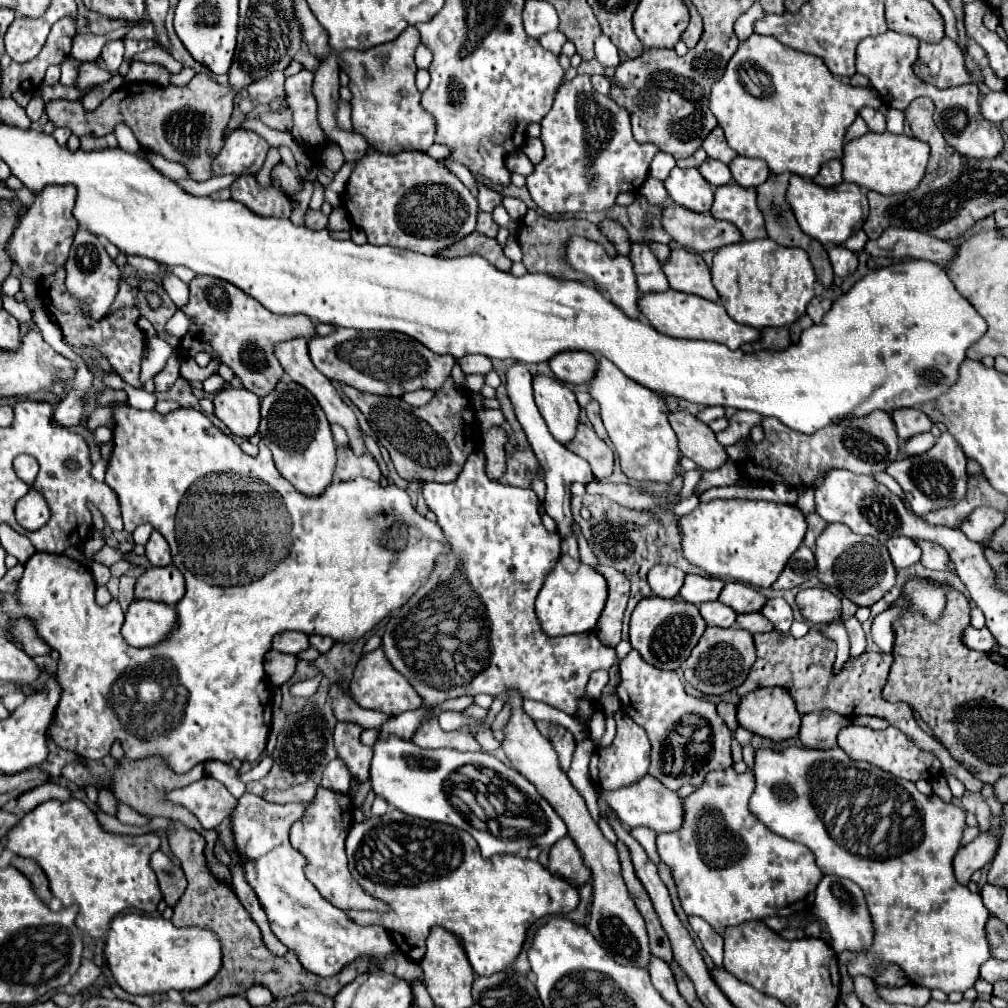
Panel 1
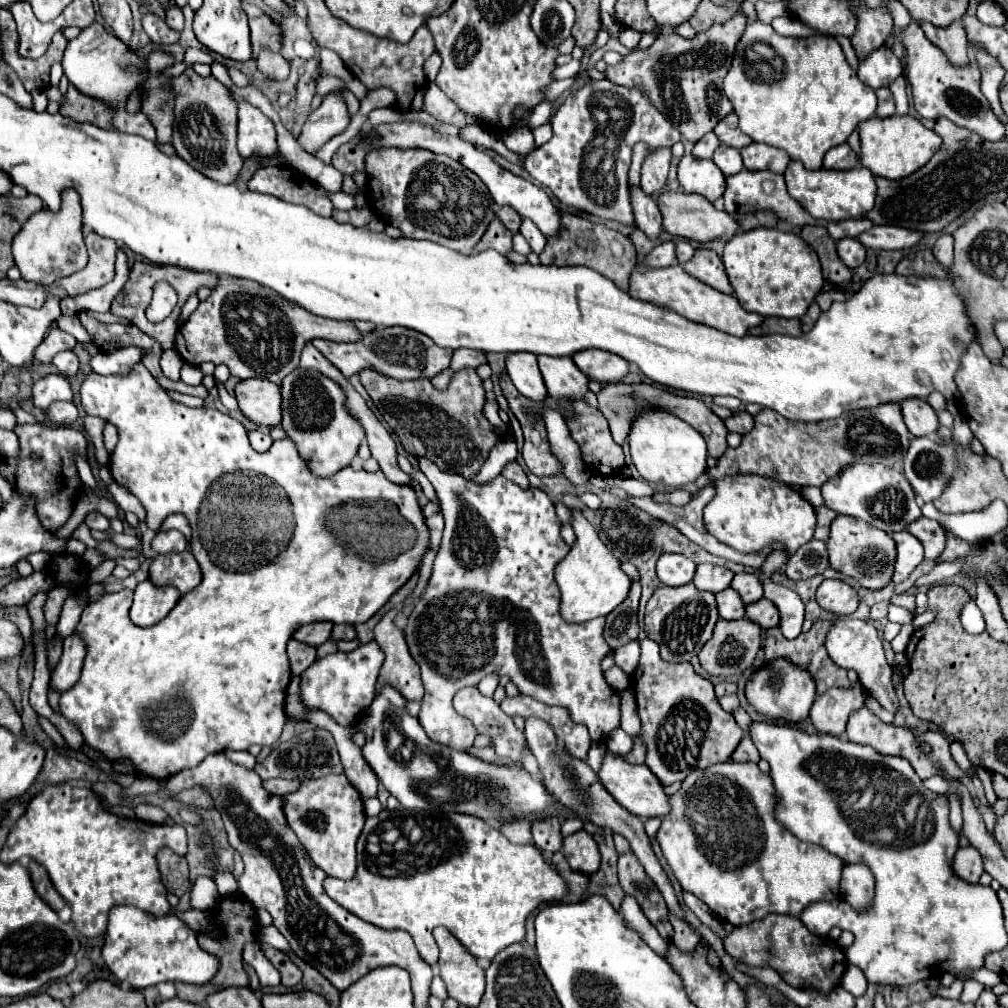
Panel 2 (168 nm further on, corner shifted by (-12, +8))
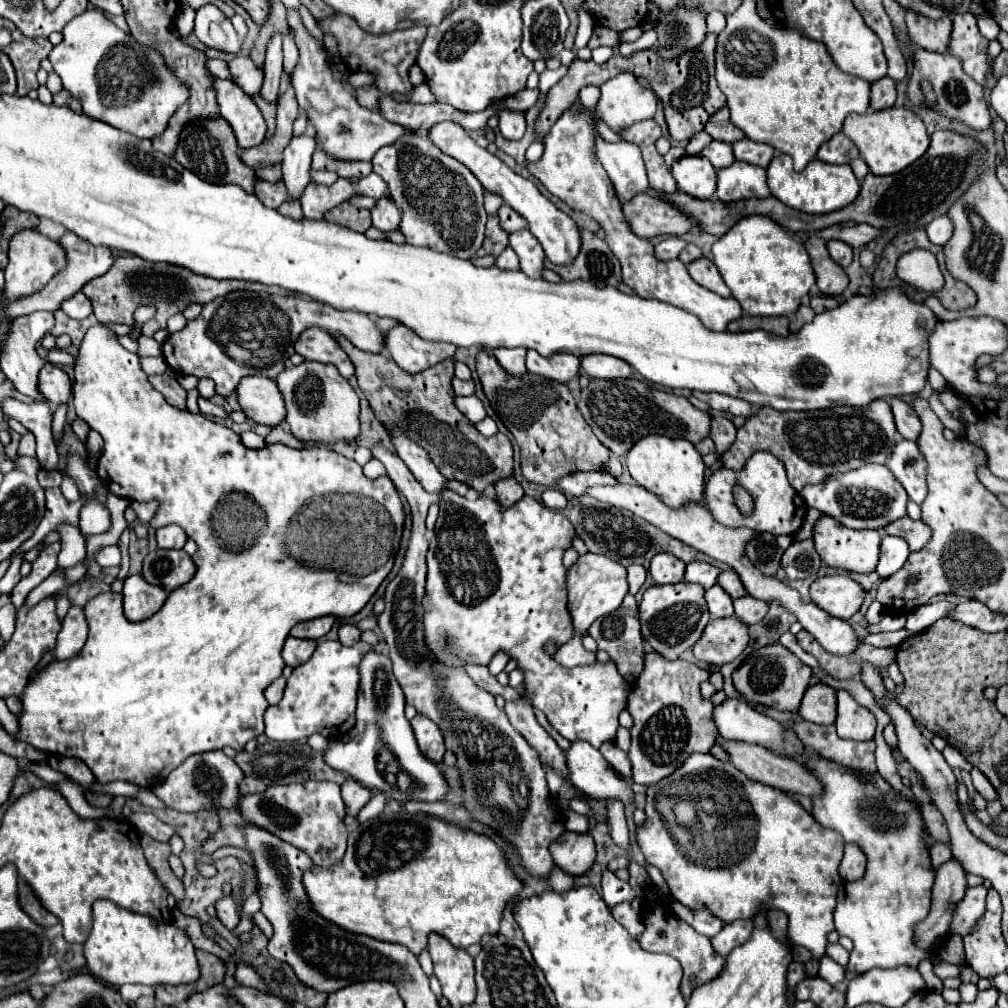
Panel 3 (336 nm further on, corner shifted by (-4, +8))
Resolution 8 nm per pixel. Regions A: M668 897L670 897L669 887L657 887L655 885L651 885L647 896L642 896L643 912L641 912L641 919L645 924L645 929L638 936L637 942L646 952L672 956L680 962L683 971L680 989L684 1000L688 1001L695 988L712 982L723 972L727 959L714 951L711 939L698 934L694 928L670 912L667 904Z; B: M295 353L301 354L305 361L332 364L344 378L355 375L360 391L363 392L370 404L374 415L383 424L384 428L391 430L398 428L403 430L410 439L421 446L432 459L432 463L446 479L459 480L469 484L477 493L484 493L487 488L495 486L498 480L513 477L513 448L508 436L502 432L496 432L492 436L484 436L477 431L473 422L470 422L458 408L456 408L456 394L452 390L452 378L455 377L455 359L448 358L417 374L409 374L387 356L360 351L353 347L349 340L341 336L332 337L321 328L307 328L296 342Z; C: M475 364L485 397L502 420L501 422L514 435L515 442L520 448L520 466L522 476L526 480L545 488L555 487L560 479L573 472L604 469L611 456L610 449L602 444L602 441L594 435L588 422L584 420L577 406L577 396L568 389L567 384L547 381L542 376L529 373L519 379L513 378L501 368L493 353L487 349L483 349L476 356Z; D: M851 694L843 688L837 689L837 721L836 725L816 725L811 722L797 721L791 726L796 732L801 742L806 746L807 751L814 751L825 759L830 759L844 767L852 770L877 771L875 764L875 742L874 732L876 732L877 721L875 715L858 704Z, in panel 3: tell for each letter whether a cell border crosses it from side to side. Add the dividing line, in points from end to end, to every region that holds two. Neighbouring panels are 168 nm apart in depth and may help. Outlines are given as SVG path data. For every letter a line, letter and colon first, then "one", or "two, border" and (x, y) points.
A: one
B: two, border (335, 337), (351, 361), (355, 374)
C: one
D: two, border (836, 725), (836, 733), (842, 738), (857, 741), (872, 740)

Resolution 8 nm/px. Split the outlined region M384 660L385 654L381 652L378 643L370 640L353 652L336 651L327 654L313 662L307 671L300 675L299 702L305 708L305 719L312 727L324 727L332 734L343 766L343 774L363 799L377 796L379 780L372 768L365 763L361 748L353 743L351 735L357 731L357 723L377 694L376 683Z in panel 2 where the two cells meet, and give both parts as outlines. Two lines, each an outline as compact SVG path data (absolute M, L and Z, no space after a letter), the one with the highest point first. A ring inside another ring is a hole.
M375 640L361 644L353 652L336 651L317 659L300 675L299 702L305 708L304 714L321 710L340 726L355 727L377 694L376 683L384 660L385 654Z
M321 710L311 711L304 714L304 717L312 727L324 727L332 734L343 766L343 774L360 793L360 797L363 799L376 797L379 780L372 772L372 768L365 763L361 748L351 740L351 735L357 731L357 727L340 726Z

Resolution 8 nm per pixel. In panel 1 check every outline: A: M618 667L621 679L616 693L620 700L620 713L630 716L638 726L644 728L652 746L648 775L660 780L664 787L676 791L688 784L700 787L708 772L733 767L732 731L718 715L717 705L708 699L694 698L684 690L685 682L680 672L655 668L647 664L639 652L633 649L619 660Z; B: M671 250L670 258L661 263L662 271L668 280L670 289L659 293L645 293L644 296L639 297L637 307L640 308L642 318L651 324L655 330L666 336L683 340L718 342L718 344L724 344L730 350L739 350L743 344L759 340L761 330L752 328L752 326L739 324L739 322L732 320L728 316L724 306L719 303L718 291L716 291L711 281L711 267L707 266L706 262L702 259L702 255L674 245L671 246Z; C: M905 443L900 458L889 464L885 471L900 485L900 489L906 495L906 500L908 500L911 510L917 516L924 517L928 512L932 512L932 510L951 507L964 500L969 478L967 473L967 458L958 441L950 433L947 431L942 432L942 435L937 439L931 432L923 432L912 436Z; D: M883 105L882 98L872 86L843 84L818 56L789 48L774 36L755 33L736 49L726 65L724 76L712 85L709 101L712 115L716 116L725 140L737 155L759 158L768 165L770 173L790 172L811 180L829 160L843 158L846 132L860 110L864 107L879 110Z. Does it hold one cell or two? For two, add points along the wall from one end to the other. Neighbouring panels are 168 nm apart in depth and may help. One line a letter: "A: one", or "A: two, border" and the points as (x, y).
A: one
B: two, border (670, 289), (694, 293), (718, 303)
C: two, border (937, 439), (933, 446), (926, 451), (917, 455), (900, 458)
D: one

